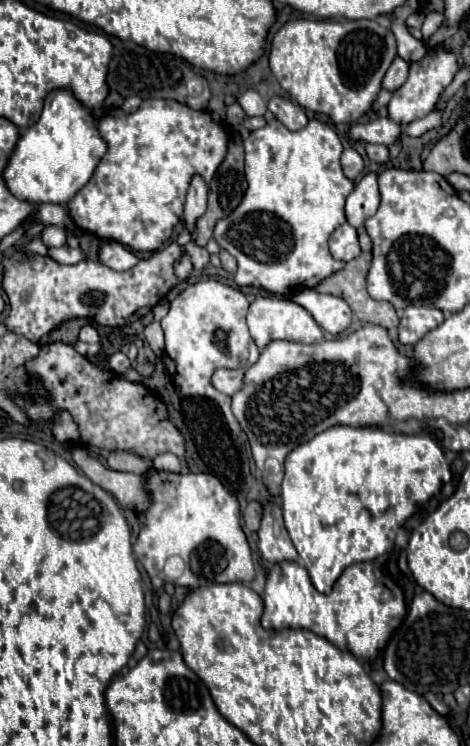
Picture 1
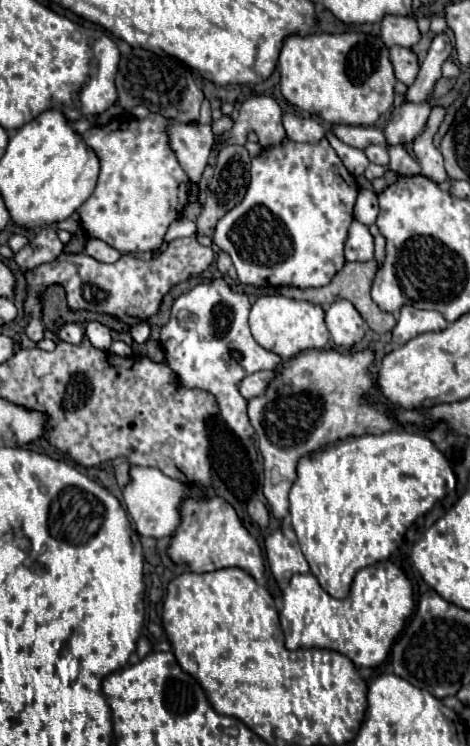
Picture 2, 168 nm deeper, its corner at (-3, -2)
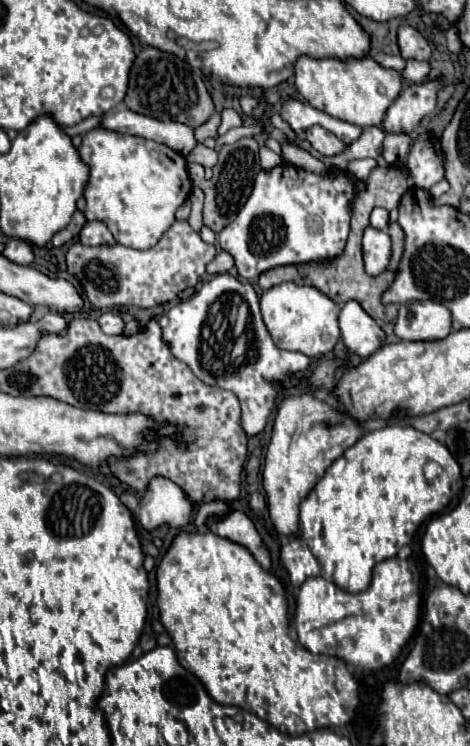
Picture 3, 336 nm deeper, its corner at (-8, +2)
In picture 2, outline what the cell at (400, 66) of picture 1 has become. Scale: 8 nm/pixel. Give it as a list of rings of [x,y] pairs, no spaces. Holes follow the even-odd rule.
[[[392,47],[390,49],[390,61],[394,65],[394,73],[396,79],[402,81],[404,85],[412,85],[414,77],[418,75],[418,57],[412,49],[404,49],[404,47]]]

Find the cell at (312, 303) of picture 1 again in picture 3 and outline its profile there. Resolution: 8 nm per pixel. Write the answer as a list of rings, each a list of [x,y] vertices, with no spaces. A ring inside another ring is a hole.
[[[347,301],[343,305],[339,313],[339,327],[343,343],[359,357],[369,357],[375,353],[385,339],[381,327],[363,311],[357,301]]]

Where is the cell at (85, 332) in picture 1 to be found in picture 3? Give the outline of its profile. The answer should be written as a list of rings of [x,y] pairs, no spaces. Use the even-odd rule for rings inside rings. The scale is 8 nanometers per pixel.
[[[113,311],[103,313],[103,315],[97,319],[97,323],[99,323],[99,327],[101,327],[101,331],[103,331],[105,335],[121,335],[121,333],[123,333],[123,327],[125,327],[123,319],[121,319],[117,313],[113,313]]]

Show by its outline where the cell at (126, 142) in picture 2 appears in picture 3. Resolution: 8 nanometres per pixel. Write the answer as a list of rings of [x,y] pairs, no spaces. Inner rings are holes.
[[[103,127],[83,135],[79,155],[91,167],[89,185],[85,187],[87,221],[105,223],[107,229],[113,233],[115,241],[125,247],[151,249],[159,241],[159,237],[175,223],[175,211],[187,201],[191,193],[191,179],[187,175],[185,157],[167,145],[159,145],[155,141],[147,141],[143,137],[135,137],[127,133],[115,133]]]

